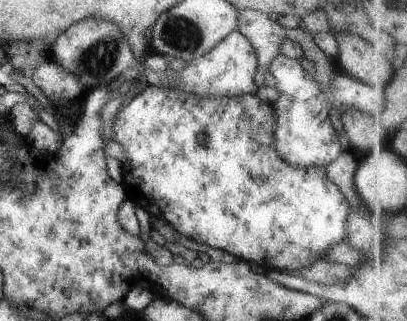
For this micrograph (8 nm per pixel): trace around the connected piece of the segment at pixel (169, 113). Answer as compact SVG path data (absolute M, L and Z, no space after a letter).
M147 86L145 89L142 89L138 94L135 95L127 105L122 105L119 108L117 114L115 114L115 121L113 124L113 137L112 140L114 142L119 143L121 147L123 147L123 151L125 151L125 157L122 161L122 170L123 170L123 181L122 185L125 188L127 194L127 200L132 201L137 207L141 207L144 209L149 215L153 218L163 219L163 221L167 221L167 223L171 224L175 230L178 231L183 237L187 237L187 239L192 239L194 243L203 243L203 245L209 245L209 247L216 247L217 249L223 249L223 251L227 251L227 253L231 253L237 257L238 260L242 259L247 261L247 263L257 263L257 265L264 267L269 270L281 270L281 271L291 271L294 269L299 269L299 267L309 267L314 261L323 260L322 257L324 253L327 251L329 247L333 247L333 245L337 245L337 243L341 243L342 241L346 241L347 235L347 218L348 213L350 212L350 203L347 202L345 195L343 192L328 178L326 167L315 167L309 166L300 168L297 166L291 166L290 163L284 162L281 159L281 156L277 153L274 144L274 126L276 125L276 115L274 114L272 104L266 103L261 100L257 94L251 95L240 95L240 96L207 96L204 98L198 98L195 94L190 94L189 92L178 90L177 88L173 88L172 90L169 88L162 88L159 86Z

